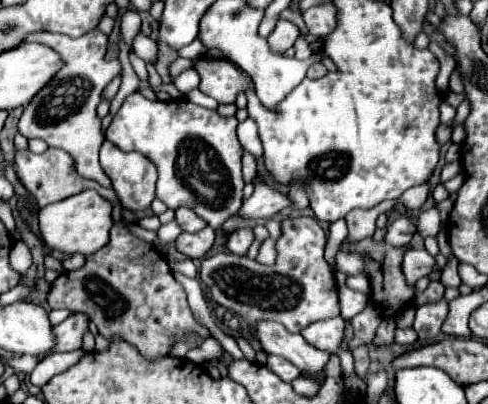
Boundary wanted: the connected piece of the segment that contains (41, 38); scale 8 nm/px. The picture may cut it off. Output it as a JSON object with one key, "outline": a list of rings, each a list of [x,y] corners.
{"outline":[[[92,29],[90,33],[78,39],[56,33],[32,33],[22,43],[48,45],[62,57],[62,69],[24,107],[18,131],[26,139],[44,139],[50,147],[64,149],[76,159],[76,167],[82,177],[98,181],[104,187],[112,187],[112,181],[108,179],[99,163],[100,145],[104,137],[100,131],[100,119],[96,117],[96,107],[100,103],[102,89],[114,77],[122,75],[122,65],[118,59],[104,59],[106,35],[102,35],[98,29]]]}

